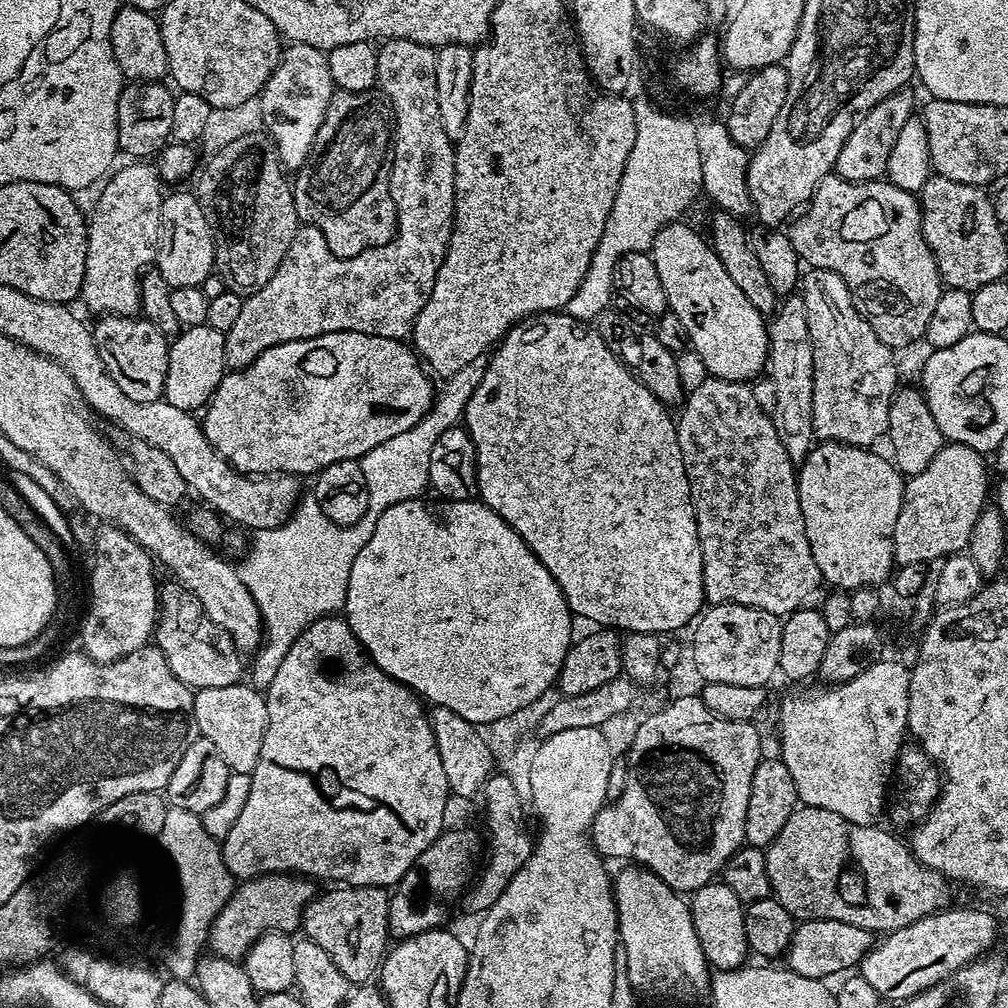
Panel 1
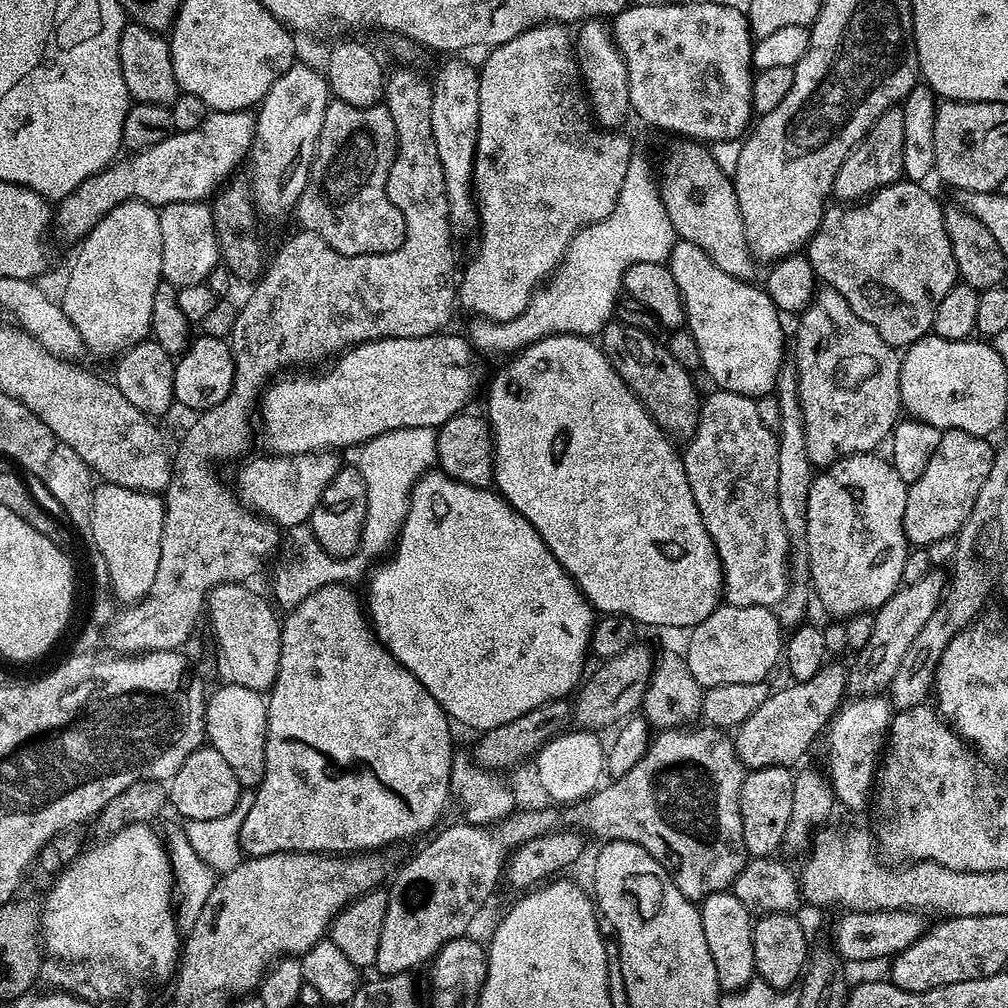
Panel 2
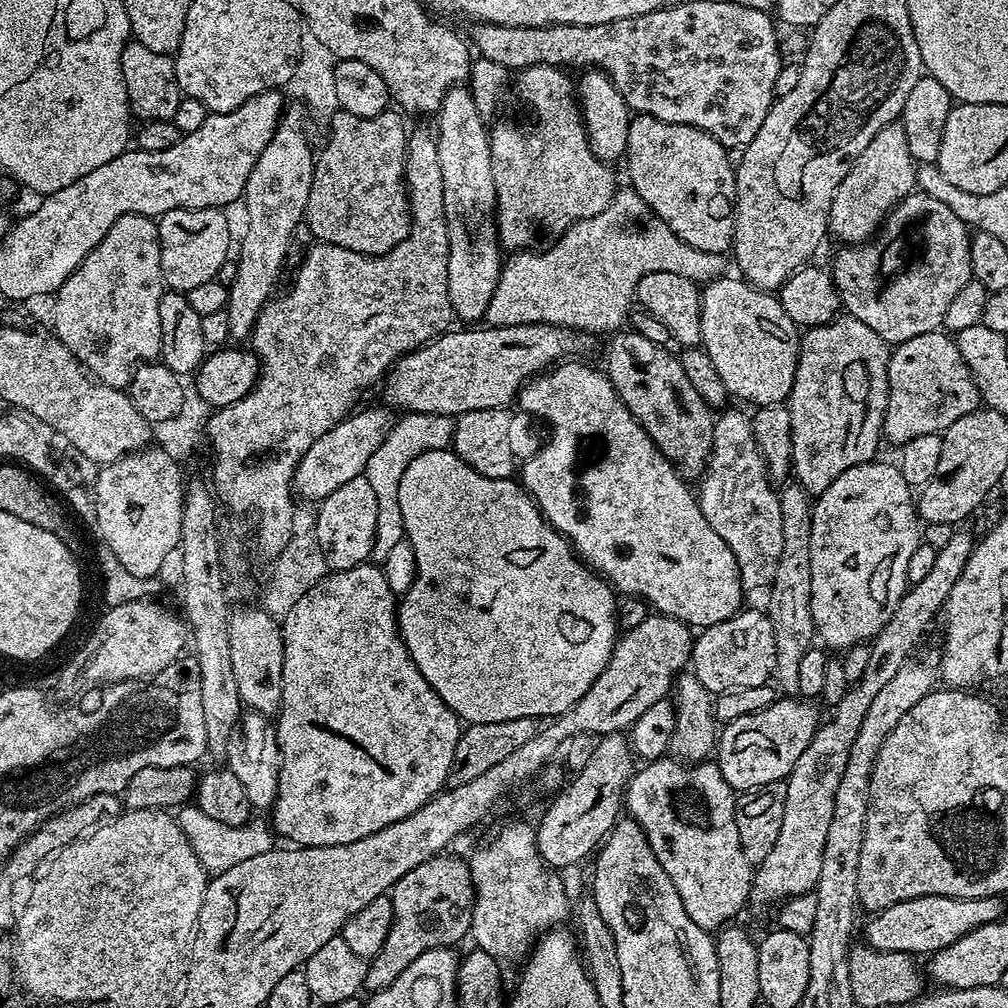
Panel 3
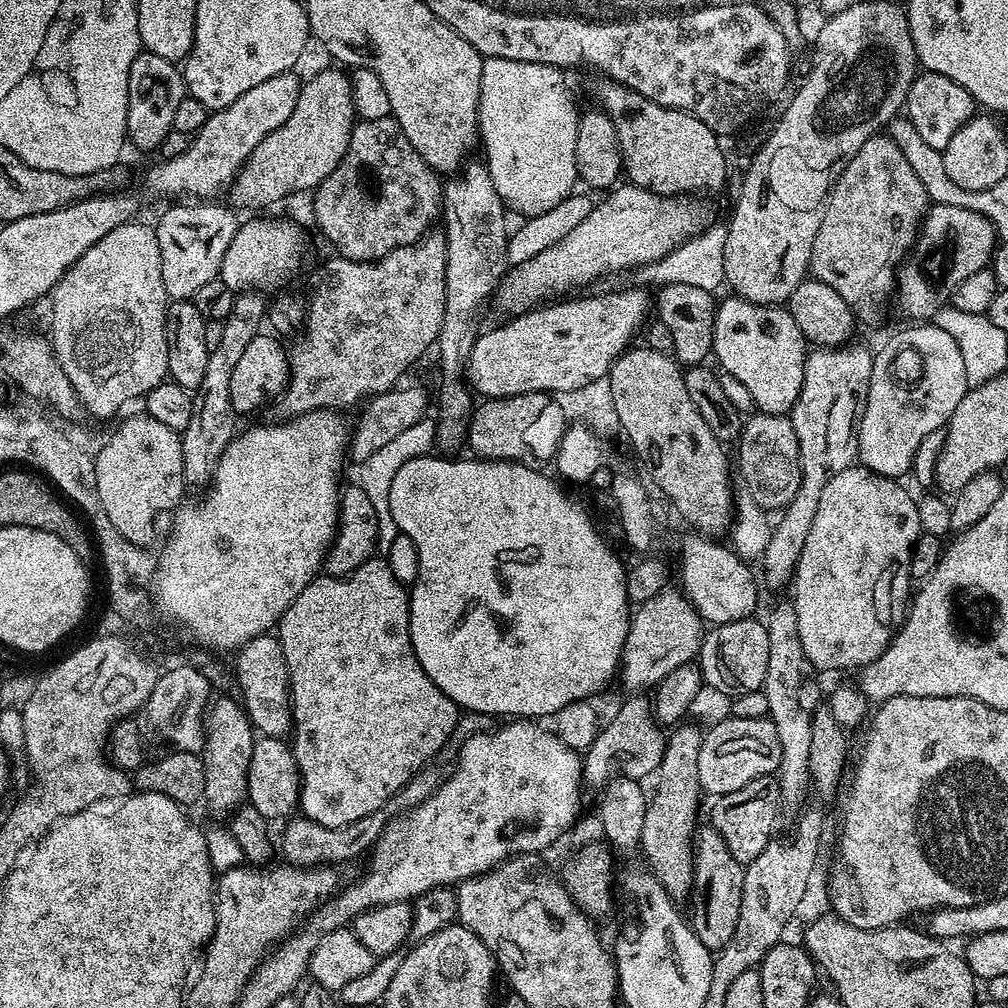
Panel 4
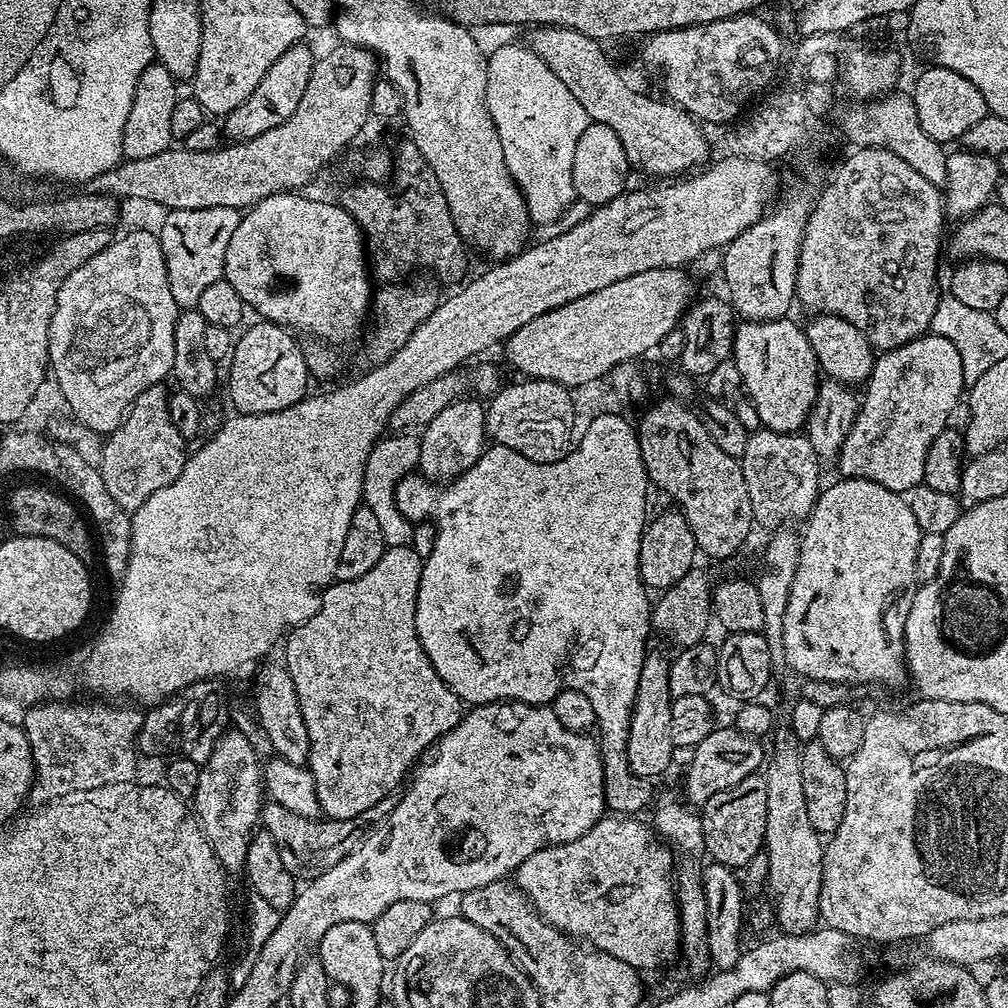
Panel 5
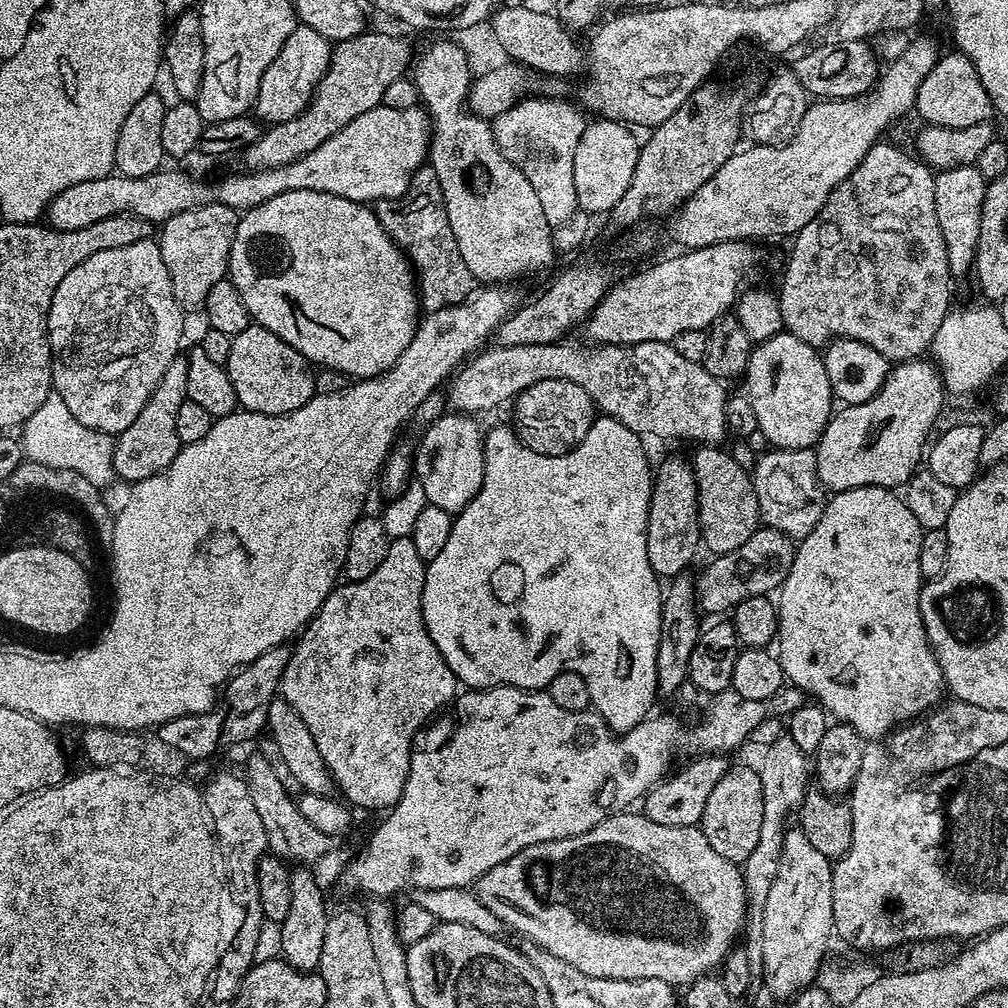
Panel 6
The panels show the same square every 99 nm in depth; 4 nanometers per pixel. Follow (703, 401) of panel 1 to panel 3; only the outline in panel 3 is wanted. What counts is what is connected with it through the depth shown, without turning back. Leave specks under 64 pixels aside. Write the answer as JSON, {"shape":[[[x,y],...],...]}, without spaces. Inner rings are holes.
{"shape":[[[721,411],[715,417],[712,426],[712,454],[708,457],[708,464],[704,468],[703,476],[699,477],[698,480],[698,485],[700,484],[700,488],[698,487],[698,503],[702,514],[706,518],[706,522],[710,522],[710,526],[714,526],[714,530],[722,538],[722,542],[726,542],[726,546],[730,546],[730,554],[734,554],[734,562],[738,562],[738,574],[740,575],[741,584],[748,590],[752,590],[752,588],[761,588],[761,590],[764,590],[771,585],[774,578],[774,570],[778,566],[778,554],[782,554],[782,510],[780,509],[780,497],[774,489],[773,482],[769,480],[767,466],[764,464],[759,442],[755,440],[755,436],[752,433],[751,419],[747,415],[744,417],[740,412],[728,411]]]}

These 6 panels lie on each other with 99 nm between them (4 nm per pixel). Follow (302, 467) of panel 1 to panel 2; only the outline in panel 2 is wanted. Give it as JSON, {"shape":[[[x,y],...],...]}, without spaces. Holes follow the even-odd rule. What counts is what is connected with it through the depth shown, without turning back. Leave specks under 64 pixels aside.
{"shape":[[[448,335],[371,340],[347,349],[325,376],[277,379],[262,396],[264,428],[268,431],[268,444],[272,447],[269,449],[276,454],[296,456],[300,452],[341,450],[340,448],[348,448],[351,444],[363,446],[375,436],[381,436],[390,430],[439,429],[440,425],[469,407],[468,403],[480,384],[480,376],[476,373],[477,353],[472,344],[463,335]]]}

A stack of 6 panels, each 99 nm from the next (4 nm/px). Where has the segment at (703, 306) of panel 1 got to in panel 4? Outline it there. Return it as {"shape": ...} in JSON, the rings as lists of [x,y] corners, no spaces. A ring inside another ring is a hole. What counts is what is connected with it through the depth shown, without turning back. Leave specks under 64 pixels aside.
{"shape":[[[721,299],[716,310],[712,343],[715,363],[748,391],[761,413],[780,416],[791,413],[802,390],[804,363],[809,354],[798,322],[794,322],[787,307],[731,299]]]}

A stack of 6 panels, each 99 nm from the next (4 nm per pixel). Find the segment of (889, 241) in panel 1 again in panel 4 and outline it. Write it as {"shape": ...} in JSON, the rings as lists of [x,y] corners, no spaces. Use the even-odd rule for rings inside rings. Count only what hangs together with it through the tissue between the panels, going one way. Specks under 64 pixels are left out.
{"shape":[[[932,204],[924,213],[923,225],[912,246],[910,255],[898,268],[898,291],[894,296],[894,304],[900,307],[904,316],[909,316],[912,322],[931,321],[940,309],[951,301],[953,292],[970,274],[985,271],[991,265],[992,253],[998,247],[996,227],[982,214],[974,214],[972,210],[962,210],[962,206],[942,206]]]}

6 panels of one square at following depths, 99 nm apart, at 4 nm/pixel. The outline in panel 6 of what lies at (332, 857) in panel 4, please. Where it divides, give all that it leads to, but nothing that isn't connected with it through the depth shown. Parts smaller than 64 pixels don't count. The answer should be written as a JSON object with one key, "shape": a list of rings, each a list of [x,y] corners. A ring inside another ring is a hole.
{"shape":[[[252,756],[248,760],[248,769],[243,769],[242,775],[248,781],[254,810],[258,810],[262,826],[266,829],[266,842],[271,855],[296,866],[312,866],[315,860],[322,859],[331,850],[333,837],[312,826],[302,816],[293,793],[287,792],[282,786],[282,778],[278,778],[278,770],[273,761],[268,761],[264,756]]]}

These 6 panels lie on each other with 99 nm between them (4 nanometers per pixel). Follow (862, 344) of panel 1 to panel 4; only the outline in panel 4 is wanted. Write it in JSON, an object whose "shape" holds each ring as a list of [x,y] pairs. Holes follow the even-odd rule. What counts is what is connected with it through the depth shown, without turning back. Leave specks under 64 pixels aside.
{"shape":[[[849,343],[842,348],[816,348],[809,351],[804,363],[802,390],[790,413],[800,451],[801,486],[798,487],[797,494],[794,495],[787,508],[779,513],[780,521],[778,519],[775,521],[770,546],[762,557],[764,580],[772,588],[780,588],[787,580],[789,583],[795,577],[796,563],[800,561],[800,555],[806,546],[806,534],[812,532],[814,514],[818,514],[818,502],[822,502],[822,490],[826,490],[830,480],[842,474],[842,470],[853,467],[860,455],[860,420],[864,417],[868,402],[874,352],[873,349],[863,348],[862,345],[856,343]]]}

